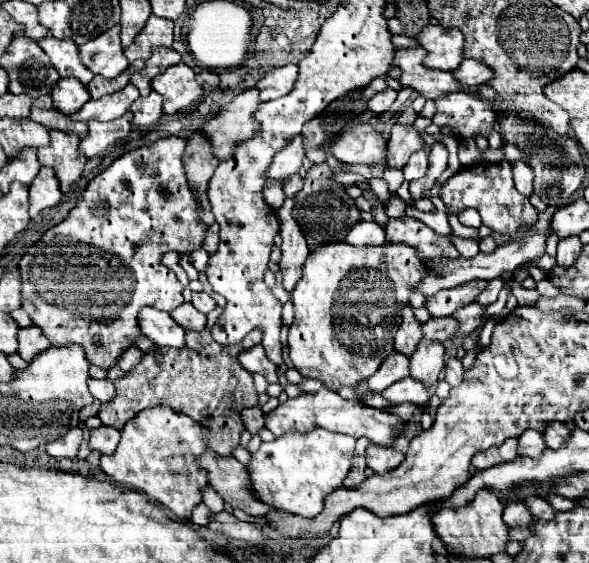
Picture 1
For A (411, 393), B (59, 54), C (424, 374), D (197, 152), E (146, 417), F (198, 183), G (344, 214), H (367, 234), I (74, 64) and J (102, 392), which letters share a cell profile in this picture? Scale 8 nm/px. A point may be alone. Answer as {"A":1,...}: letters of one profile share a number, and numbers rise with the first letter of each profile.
{"A":1,"B":2,"C":3,"D":4,"E":5,"F":4,"G":6,"H":7,"I":2,"J":8}

